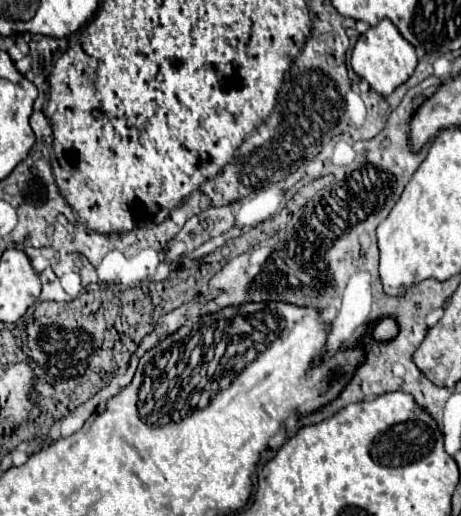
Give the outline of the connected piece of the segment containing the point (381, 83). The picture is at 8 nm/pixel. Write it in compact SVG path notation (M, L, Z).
M381 19L377 27L371 27L367 33L363 33L357 39L351 53L351 69L355 71L355 75L367 81L371 89L381 97L389 97L395 91L395 87L405 83L413 75L415 67L417 67L417 57L413 45L409 45L401 37L397 27L389 19Z

